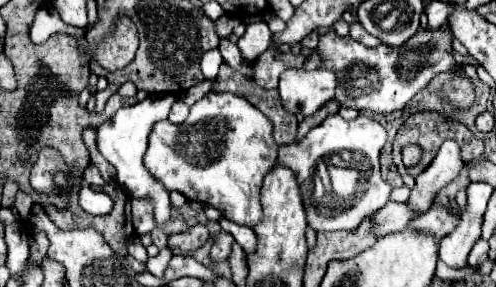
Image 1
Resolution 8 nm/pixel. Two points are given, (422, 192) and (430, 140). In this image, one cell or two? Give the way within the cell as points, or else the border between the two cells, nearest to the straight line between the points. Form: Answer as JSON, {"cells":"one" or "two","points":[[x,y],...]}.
{"cells":"two","points":[[415,179],[431,163]]}

